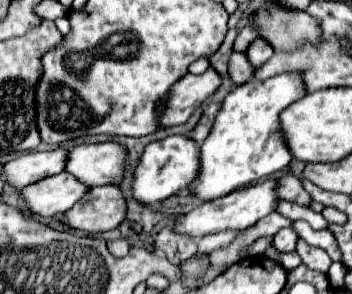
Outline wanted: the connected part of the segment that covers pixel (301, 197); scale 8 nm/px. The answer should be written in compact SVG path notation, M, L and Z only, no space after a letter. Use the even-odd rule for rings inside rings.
M283 175L283 177L279 177L279 195L285 201L293 201L293 203L305 205L305 207L313 201L309 197L309 193L305 191L301 179L295 177L295 175Z

